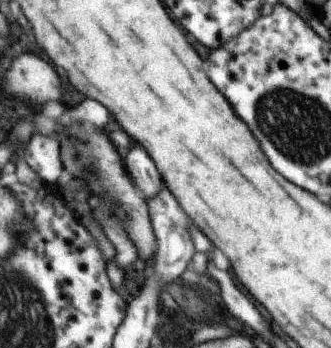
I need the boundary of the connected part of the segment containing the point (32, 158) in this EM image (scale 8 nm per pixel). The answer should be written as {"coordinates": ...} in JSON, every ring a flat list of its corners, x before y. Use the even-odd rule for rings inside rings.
{"coordinates":[[43,134,32,135,31,144,25,150,25,160,27,164,47,182,55,182,63,168,63,160,61,160,61,150,59,144,55,140,49,140,49,136]]}

